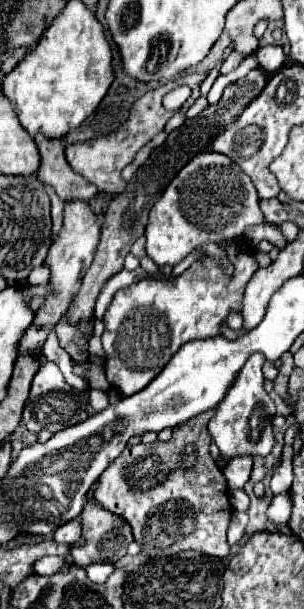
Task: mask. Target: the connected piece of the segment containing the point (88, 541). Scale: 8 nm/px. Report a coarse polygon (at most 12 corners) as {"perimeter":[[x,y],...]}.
{"perimeter":[[87,500],[81,512],[79,568],[117,562],[133,542],[119,516]]}

